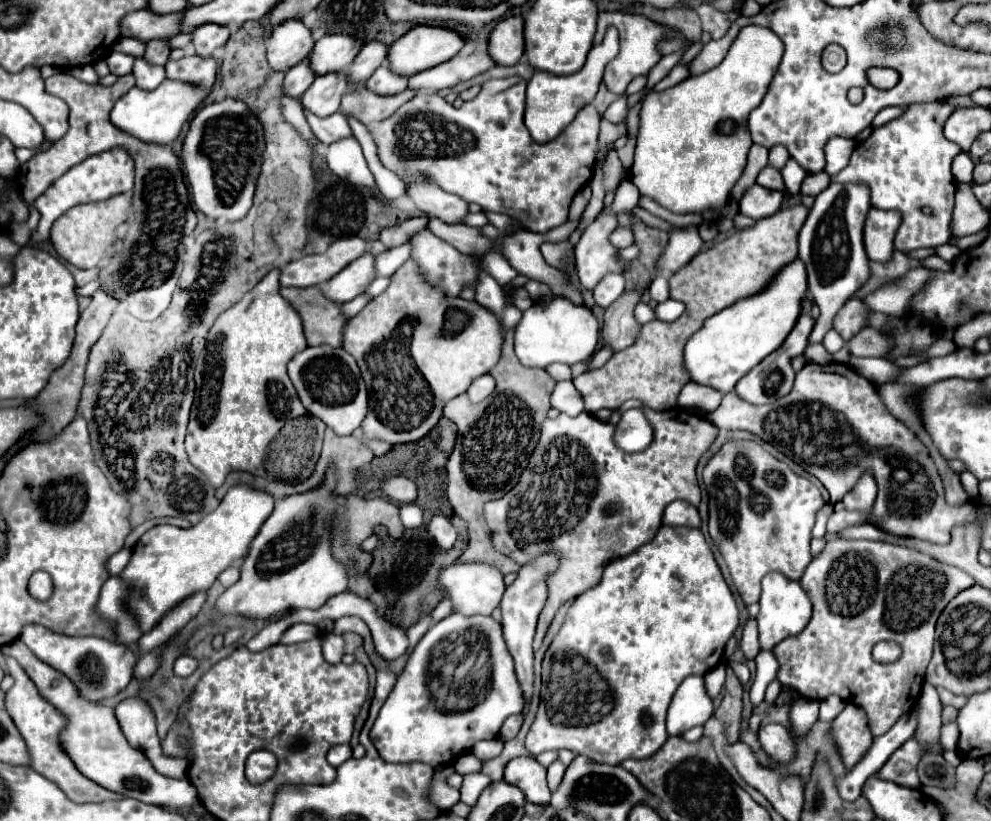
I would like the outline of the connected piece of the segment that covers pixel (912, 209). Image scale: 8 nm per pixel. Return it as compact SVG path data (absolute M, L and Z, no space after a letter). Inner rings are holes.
M946 100L938 102L926 102L926 104L912 104L906 108L906 112L884 124L882 128L876 128L868 140L860 142L856 150L852 152L850 164L840 170L836 176L832 176L832 182L864 182L872 190L872 206L882 208L882 210L900 210L902 212L902 226L898 228L894 246L900 252L912 252L918 248L928 248L928 246L942 246L950 240L952 236L952 208L954 208L954 192L956 192L956 182L954 176L950 174L950 166L956 154L960 154L960 148L954 142L948 142L942 134L944 122L950 118L950 114L956 110L956 104L950 104ZM930 206L934 210L932 216L922 214L922 208Z

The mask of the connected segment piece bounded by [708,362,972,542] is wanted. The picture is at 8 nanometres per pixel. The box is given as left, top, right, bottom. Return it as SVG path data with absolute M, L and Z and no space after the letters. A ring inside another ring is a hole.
M806 364L796 374L792 392L766 406L754 406L734 392L724 394L720 408L708 420L718 428L748 430L764 442L778 446L778 450L826 486L830 500L842 500L862 472L872 472L878 482L872 518L882 530L900 530L904 536L928 542L950 542L950 530L972 518L970 506L950 506L944 500L944 486L928 448L904 422L890 414L876 386L846 364ZM900 466L910 466L906 482L894 478L894 468ZM896 508L926 510L918 516L898 516Z

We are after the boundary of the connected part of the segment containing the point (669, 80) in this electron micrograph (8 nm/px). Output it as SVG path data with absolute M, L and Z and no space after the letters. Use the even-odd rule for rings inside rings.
M678 64L678 66L674 66L674 70L672 70L662 82L658 82L658 84L654 86L654 90L666 90L666 88L670 88L670 86L676 86L678 82L686 80L688 76L690 76L688 64Z

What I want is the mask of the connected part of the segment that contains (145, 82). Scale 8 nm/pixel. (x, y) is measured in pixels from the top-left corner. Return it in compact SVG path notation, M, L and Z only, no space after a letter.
M138 58L134 62L134 76L136 76L136 86L142 86L142 90L154 90L164 78L164 66L150 66L144 58Z

